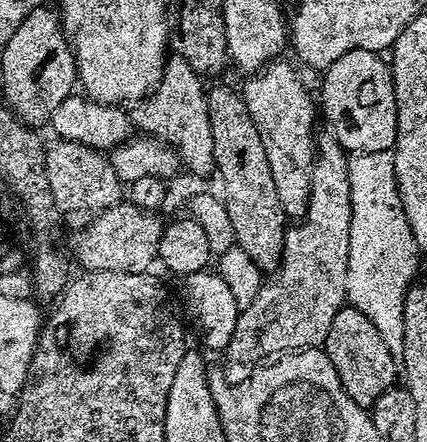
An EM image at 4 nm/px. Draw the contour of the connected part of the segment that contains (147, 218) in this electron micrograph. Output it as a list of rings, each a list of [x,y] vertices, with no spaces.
[[[123,201],[106,211],[97,212],[96,217],[74,239],[76,263],[87,271],[119,271],[120,273],[147,274],[158,259],[158,246],[162,236],[164,219],[161,214],[142,211],[135,203]]]

